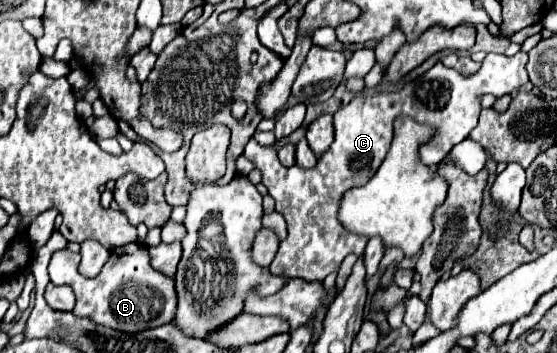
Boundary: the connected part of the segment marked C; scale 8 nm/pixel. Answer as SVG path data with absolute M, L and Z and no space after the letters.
M518 52L516 56L488 54L476 74L462 76L438 62L422 76L422 80L414 80L398 92L370 98L356 96L348 106L342 106L334 114L334 142L312 170L304 170L296 164L286 168L280 164L272 146L264 148L254 138L250 138L244 148L244 156L262 172L262 184L276 200L276 212L280 212L288 222L288 236L280 242L278 254L270 264L270 272L288 278L302 278L308 282L322 282L328 274L338 272L340 262L348 254L362 256L366 240L338 224L338 202L346 188L362 186L374 176L394 138L394 118L404 114L434 128L432 138L420 144L418 156L426 166L436 166L450 152L450 148L468 138L468 132L476 126L480 114L480 94L492 94L500 98L530 82L526 64L526 52Z

